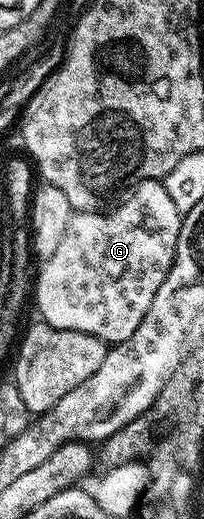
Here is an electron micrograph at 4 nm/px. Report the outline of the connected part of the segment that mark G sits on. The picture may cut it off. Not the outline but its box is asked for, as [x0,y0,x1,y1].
[35,179,183,345]

